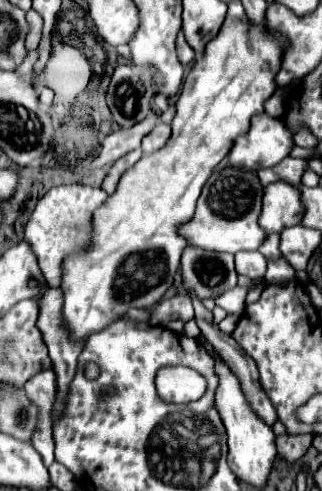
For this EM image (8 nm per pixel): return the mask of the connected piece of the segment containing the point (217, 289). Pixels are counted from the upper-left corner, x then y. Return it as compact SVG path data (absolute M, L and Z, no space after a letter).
M185 247L181 257L181 277L189 293L195 293L199 299L217 299L225 291L237 285L237 273L233 267L233 255L201 251L197 247Z

